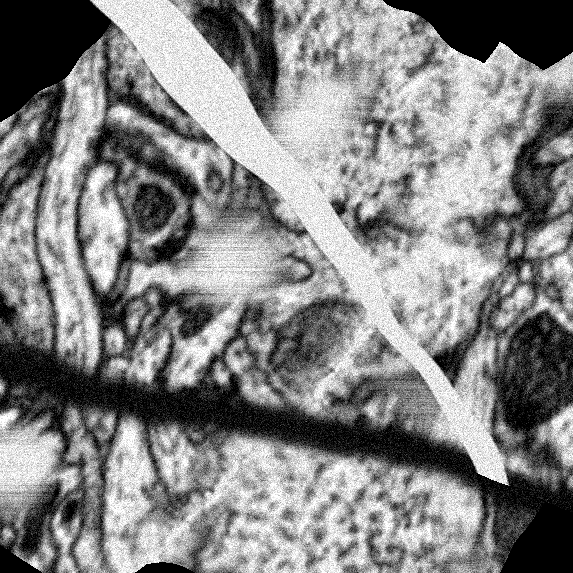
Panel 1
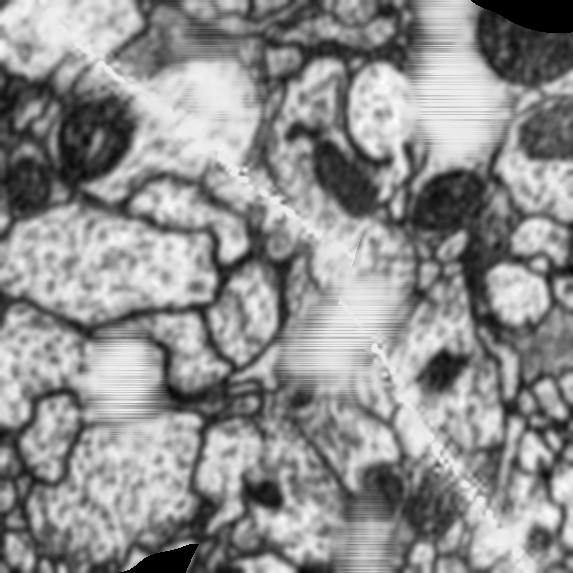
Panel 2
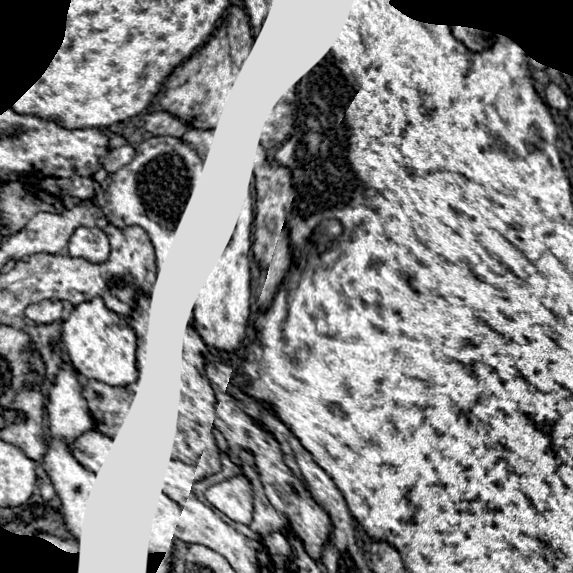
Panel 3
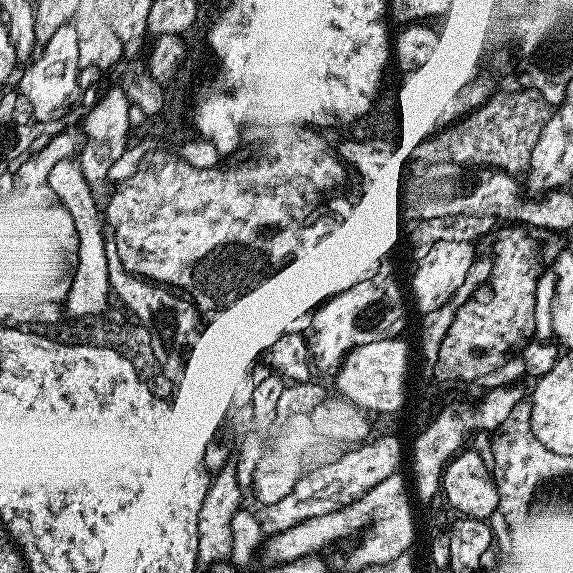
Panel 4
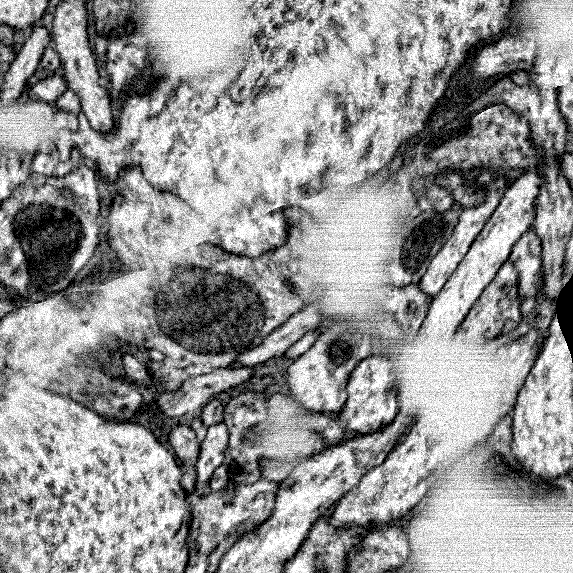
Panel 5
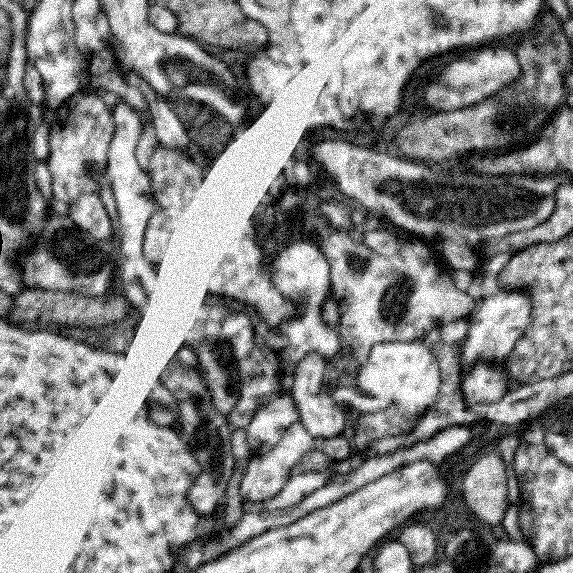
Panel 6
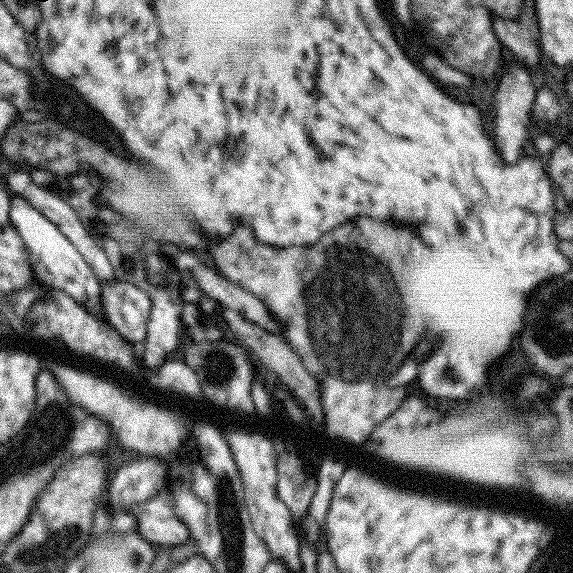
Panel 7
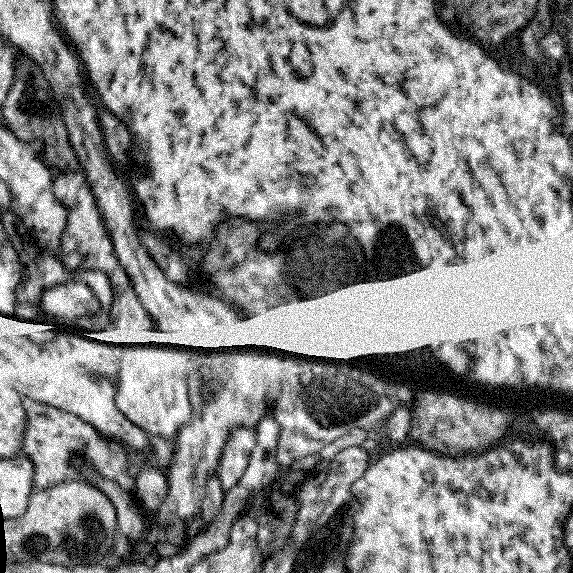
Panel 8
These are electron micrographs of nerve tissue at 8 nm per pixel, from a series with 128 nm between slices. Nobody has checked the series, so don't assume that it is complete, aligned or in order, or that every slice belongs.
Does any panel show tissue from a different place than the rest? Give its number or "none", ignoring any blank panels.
2

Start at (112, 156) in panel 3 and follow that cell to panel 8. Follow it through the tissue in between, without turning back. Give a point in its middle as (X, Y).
(356, 437)

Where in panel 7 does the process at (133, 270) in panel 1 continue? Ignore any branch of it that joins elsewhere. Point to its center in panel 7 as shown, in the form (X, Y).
(113, 294)

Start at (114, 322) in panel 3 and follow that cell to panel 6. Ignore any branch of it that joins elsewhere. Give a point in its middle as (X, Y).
(403, 378)

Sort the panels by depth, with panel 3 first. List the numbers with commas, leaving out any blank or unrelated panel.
3, 8, 7, 5, 1, 4, 6

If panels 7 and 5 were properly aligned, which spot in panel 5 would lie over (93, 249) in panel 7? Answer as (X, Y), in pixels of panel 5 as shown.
(447, 252)

